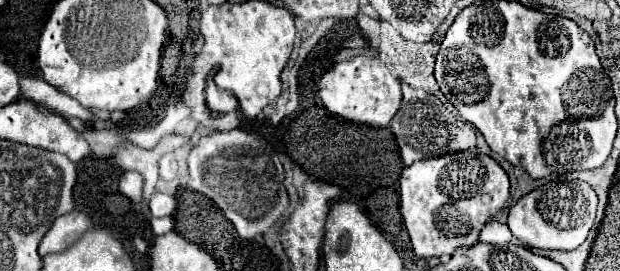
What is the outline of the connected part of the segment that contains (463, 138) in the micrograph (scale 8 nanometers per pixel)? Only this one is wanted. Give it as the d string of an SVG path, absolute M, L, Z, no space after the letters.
M402 82L402 104L396 116L392 118L390 126L396 136L402 162L406 166L414 164L422 158L434 158L444 156L448 152L458 150L474 150L476 148L476 130L470 122L462 120L458 110L452 104L442 104L434 94L426 90L410 88L406 82Z

